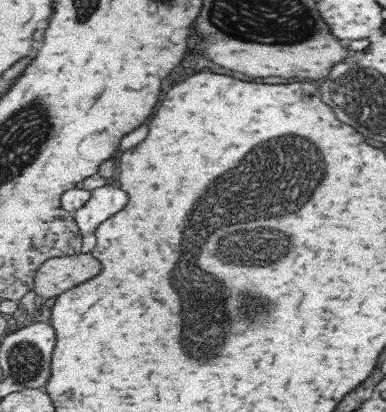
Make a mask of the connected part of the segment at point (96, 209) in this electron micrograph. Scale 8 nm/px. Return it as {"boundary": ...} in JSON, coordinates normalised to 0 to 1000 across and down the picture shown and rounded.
{"boundary":[[[303,434],[285,439],[272,454],[238,464],[236,483],[192,517],[192,529],[212,561],[212,614],[236,614],[246,604],[246,561],[256,556],[256,546],[288,532],[313,507],[324,507],[324,498],[334,493],[334,473],[298,449]]]}

